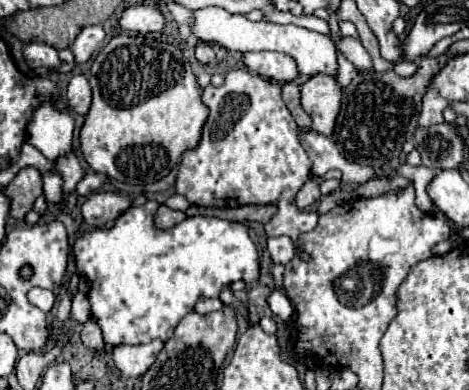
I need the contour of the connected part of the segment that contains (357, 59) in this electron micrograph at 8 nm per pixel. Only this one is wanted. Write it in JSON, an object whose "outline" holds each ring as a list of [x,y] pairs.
{"outline":[[[339,37],[337,39],[337,49],[343,53],[345,59],[349,59],[355,65],[357,71],[361,71],[361,73],[373,71],[373,61],[371,61],[369,53],[363,49],[363,45],[361,45],[359,39]]]}

